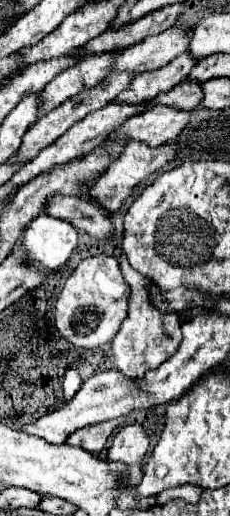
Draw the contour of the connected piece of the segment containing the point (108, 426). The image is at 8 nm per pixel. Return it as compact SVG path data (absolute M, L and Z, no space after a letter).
M120 417L120 419L102 421L102 423L96 423L96 425L82 427L82 429L78 429L78 431L74 431L74 433L66 439L66 443L76 445L76 447L82 447L82 449L86 449L88 453L98 455L98 453L104 449L104 445L106 445L108 437L112 435L112 431L118 429L124 421L126 421L126 417Z

